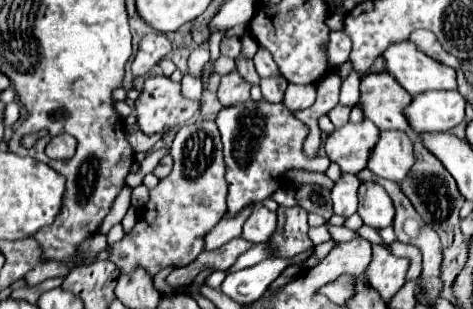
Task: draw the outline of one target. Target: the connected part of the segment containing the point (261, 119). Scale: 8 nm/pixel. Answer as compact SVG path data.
M246 101L234 107L224 107L216 115L218 129L222 133L224 143L224 159L226 159L226 181L228 181L228 217L236 217L236 213L246 207L248 203L260 203L262 199L270 197L278 187L286 171L290 169L308 169L308 171L326 171L330 161L324 155L306 157L302 151L304 139L308 137L308 125L302 123L292 115L292 111L282 103L268 103L268 101Z

